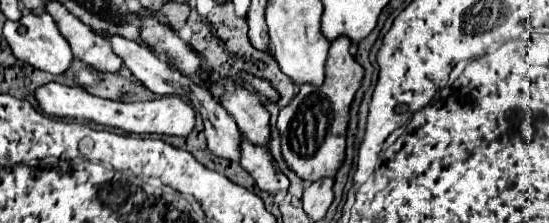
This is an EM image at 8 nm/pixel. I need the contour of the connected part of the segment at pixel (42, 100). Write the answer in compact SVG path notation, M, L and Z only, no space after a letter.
M55 82L41 86L35 96L45 114L59 116L59 118L85 118L85 120L93 120L101 126L121 128L129 134L165 134L165 136L183 136L185 138L195 130L195 110L177 96L165 96L165 98L157 98L157 100L149 100L149 102L121 104L121 102L89 96L79 86L71 88L71 86L63 86L63 84L55 84Z

